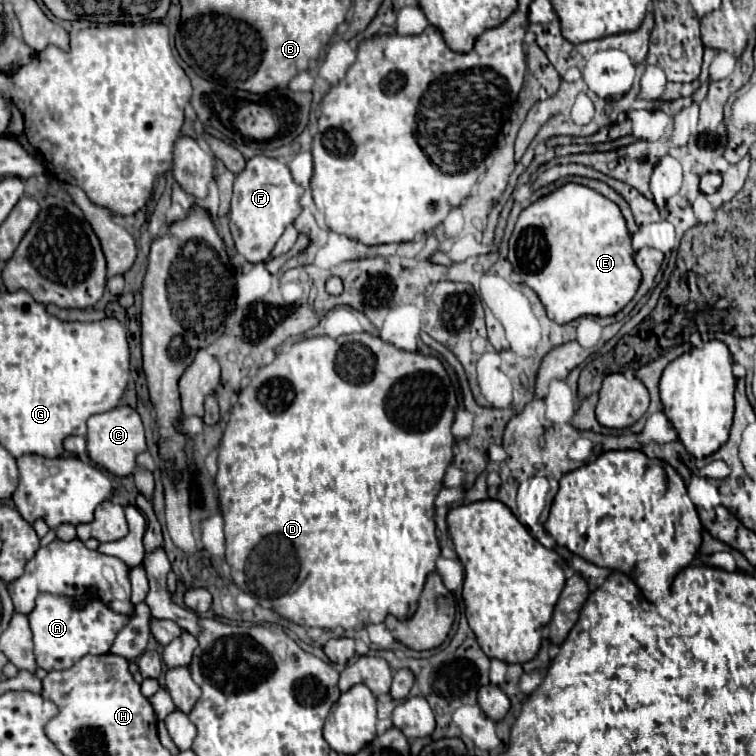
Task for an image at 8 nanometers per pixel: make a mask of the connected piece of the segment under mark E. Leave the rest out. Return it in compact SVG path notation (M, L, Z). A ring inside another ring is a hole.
M565 183L521 211L509 239L509 263L537 293L547 317L559 325L585 315L619 313L641 283L621 209L601 193L577 183Z

